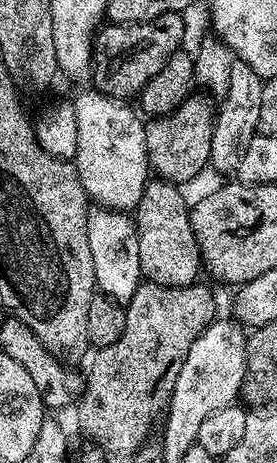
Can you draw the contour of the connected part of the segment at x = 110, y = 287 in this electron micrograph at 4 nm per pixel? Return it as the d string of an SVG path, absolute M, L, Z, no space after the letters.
M103 205L93 206L88 213L88 244L90 257L94 257L94 277L99 294L127 305L142 282L138 261L138 233L133 216Z

